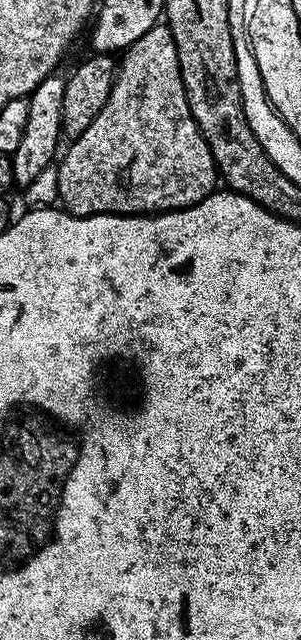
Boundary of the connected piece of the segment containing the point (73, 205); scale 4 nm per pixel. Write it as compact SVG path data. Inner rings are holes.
M168 24L151 27L143 39L135 39L135 43L120 54L117 78L113 80L113 90L103 111L95 115L95 123L91 123L83 135L72 138L70 145L73 146L66 153L64 150L56 166L59 175L57 195L60 204L76 217L100 213L168 213L170 209L186 209L199 203L218 188L217 164L191 115L175 39Z

